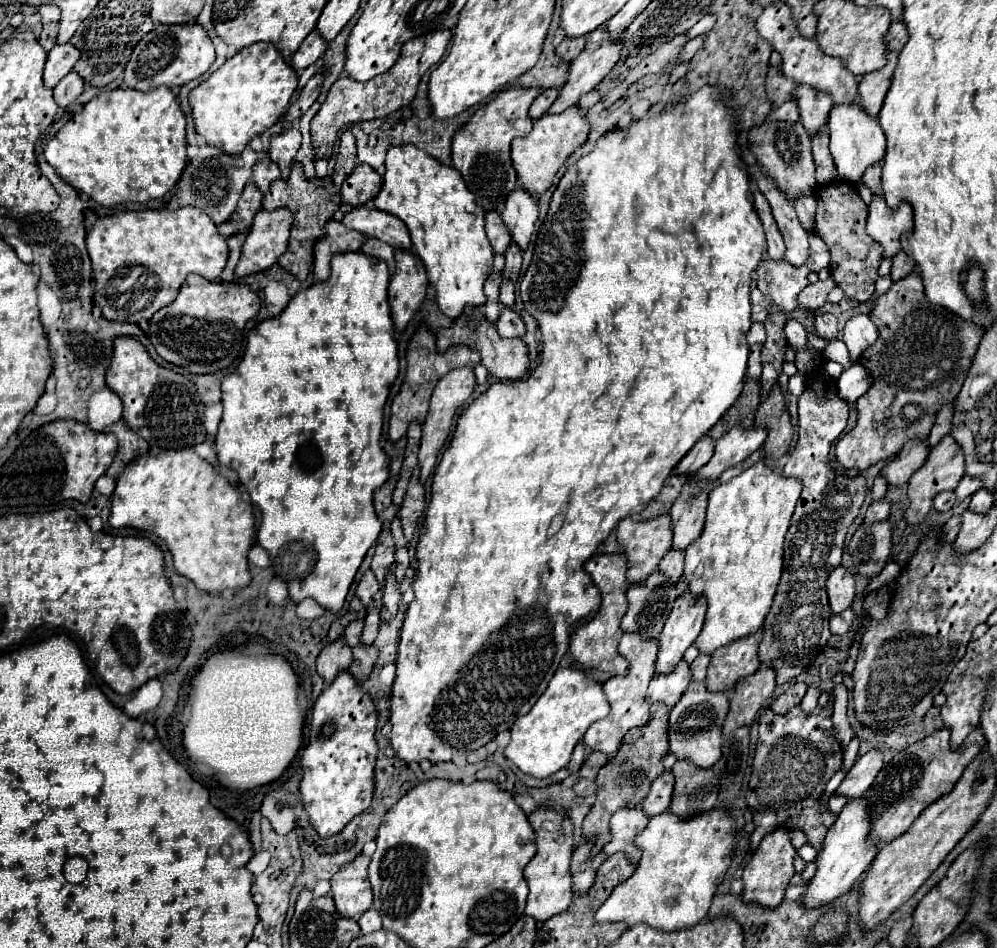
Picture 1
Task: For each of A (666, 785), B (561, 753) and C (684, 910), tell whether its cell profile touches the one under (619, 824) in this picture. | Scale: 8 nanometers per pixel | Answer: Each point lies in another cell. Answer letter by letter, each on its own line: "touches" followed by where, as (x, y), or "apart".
A: touches (645, 812)
B: apart
C: touches (636, 843)

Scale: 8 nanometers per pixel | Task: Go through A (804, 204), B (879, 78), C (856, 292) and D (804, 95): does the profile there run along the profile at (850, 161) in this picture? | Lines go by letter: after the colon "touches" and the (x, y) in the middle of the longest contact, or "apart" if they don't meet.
A: apart
B: touches (865, 111)
C: touches (846, 180)
D: touches (828, 115)

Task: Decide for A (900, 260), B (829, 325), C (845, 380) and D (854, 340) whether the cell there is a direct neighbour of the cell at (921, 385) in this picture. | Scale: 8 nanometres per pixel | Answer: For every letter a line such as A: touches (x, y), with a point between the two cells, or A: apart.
A: touches (905, 276)
B: apart
C: touches (871, 379)
D: touches (875, 340)

